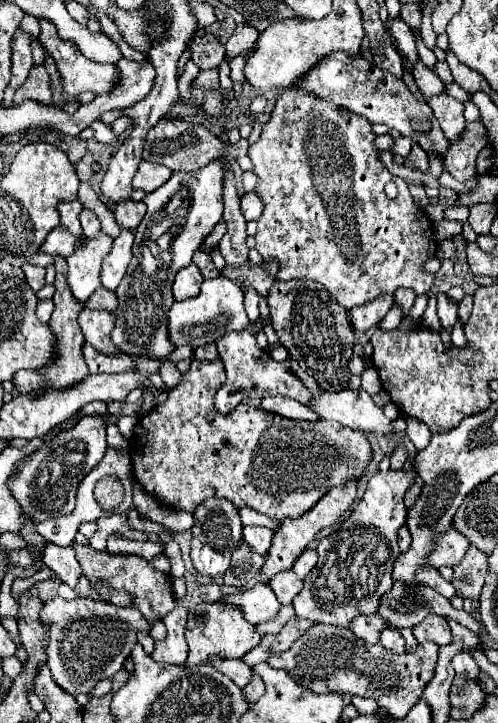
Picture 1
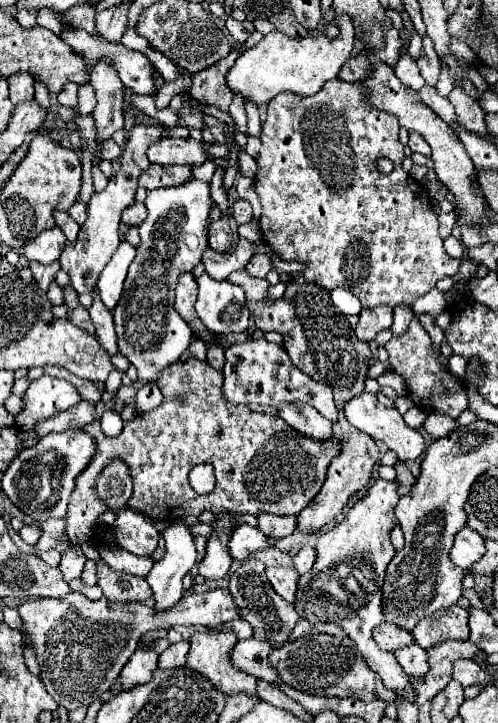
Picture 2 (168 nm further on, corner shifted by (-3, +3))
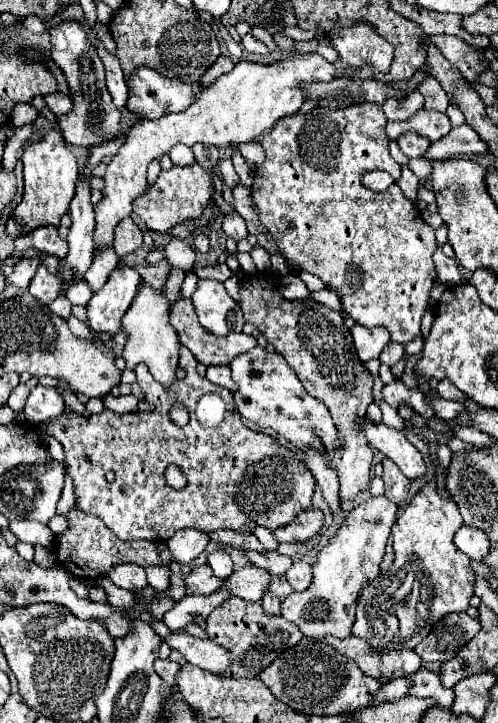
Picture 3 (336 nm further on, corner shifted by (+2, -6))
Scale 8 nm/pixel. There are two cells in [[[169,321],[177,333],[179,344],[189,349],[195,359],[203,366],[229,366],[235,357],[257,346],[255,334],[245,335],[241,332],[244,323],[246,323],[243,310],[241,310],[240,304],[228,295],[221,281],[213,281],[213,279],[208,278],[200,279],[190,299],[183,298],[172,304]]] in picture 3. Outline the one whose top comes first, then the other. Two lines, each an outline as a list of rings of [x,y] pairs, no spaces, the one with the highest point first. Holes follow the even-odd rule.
[[[200,279],[190,299],[202,328],[213,335],[239,333],[246,323],[240,304],[228,295],[221,281]]]
[[[183,298],[173,303],[170,308],[169,321],[177,333],[179,344],[189,349],[193,353],[193,356],[195,356],[195,359],[199,363],[202,363],[203,366],[229,366],[235,357],[257,346],[255,334],[245,335],[242,332],[233,332],[219,337],[209,333],[199,323],[197,315],[194,313],[191,299]]]

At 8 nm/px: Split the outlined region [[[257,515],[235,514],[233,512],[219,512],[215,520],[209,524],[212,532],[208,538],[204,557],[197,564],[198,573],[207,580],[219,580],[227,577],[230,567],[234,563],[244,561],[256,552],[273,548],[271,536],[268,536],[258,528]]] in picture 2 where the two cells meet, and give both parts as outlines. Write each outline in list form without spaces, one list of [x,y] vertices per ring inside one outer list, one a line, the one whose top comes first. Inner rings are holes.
[[[219,512],[215,515],[215,520],[209,524],[212,532],[208,538],[204,557],[197,564],[198,573],[206,581],[227,577],[226,574],[235,563],[231,558],[228,543],[234,535],[236,527],[242,524],[257,526],[257,515]]]
[[[242,524],[236,527],[234,535],[228,543],[231,558],[235,563],[244,561],[256,552],[273,548],[271,536],[268,536],[257,526]]]

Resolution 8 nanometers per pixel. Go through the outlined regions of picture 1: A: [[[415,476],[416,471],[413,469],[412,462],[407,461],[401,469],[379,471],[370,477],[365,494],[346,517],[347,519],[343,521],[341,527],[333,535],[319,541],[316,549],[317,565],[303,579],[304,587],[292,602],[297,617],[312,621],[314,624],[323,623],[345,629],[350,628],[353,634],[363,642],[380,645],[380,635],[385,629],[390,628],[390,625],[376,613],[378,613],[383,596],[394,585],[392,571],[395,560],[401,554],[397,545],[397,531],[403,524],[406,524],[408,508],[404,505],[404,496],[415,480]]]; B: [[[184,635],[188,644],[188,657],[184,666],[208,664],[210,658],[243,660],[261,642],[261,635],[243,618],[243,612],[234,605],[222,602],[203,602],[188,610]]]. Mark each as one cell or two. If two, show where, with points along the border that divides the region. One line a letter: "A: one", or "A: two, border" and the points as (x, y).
A: two, border (375, 614), (356, 615), (349, 622), (350, 627)
B: one

